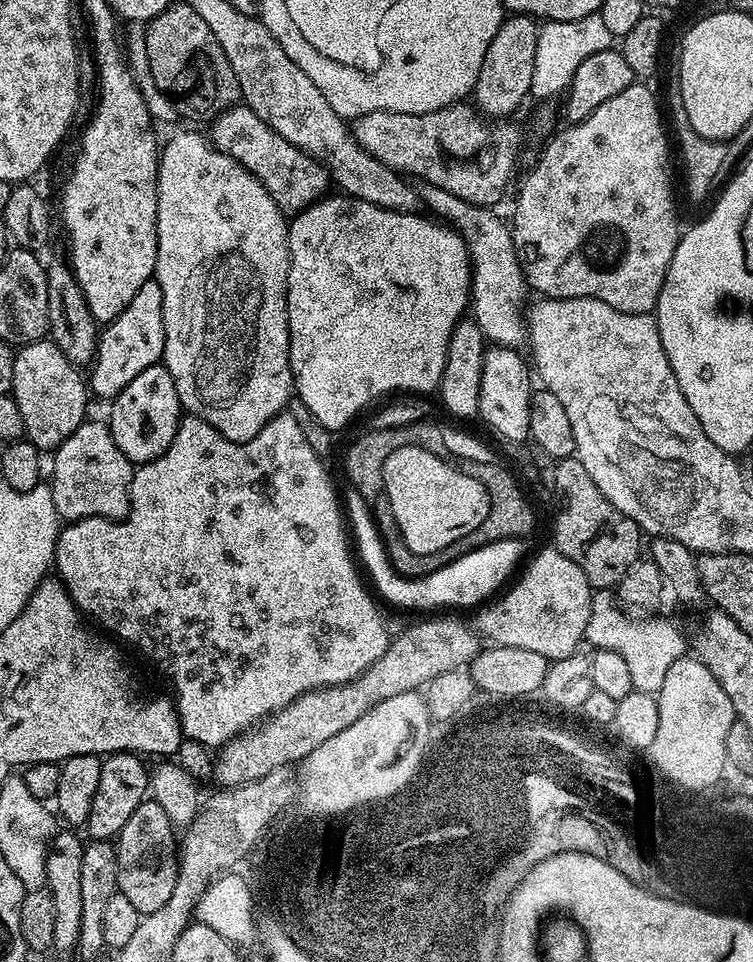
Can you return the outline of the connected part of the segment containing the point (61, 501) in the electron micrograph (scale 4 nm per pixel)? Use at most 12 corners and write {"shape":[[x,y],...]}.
{"shape":[[85,419],[55,449],[64,522],[123,520],[134,465],[107,423]]}

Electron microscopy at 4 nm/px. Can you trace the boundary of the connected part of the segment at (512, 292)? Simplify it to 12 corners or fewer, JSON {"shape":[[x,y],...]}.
{"shape":[[415,185],[468,243],[470,312],[485,341],[526,340],[528,282],[491,207]]}

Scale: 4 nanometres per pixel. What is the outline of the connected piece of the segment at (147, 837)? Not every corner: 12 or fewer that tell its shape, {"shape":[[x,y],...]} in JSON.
{"shape":[[146,798],[115,837],[117,889],[141,914],[174,894],[178,836]]}

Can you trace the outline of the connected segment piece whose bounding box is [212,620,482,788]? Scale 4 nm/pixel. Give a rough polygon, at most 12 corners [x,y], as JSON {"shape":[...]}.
{"shape":[[420,620],[361,676],[315,688],[215,753],[220,788],[304,761],[372,705],[471,665],[460,620]]}

